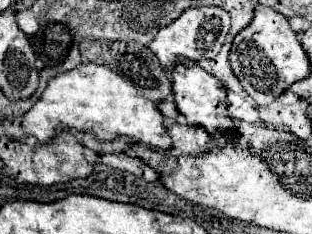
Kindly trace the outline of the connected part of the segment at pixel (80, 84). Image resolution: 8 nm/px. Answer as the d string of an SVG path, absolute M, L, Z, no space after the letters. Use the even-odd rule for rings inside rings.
M80 63L76 69L52 77L34 107L22 117L24 133L34 135L40 143L52 141L54 131L60 125L66 129L86 131L100 141L126 135L160 149L168 149L172 145L156 103L144 99L132 83L98 63Z

